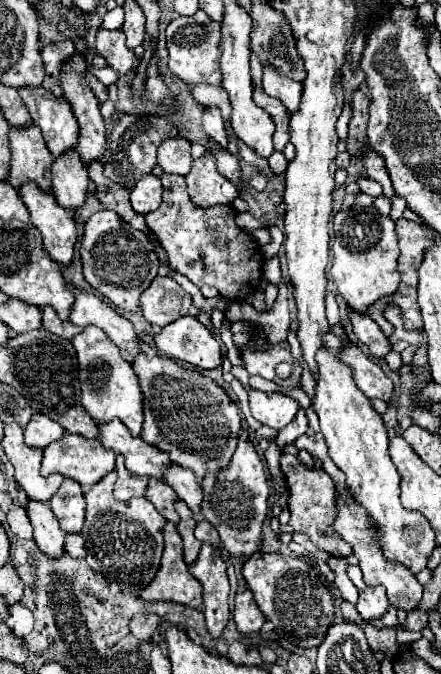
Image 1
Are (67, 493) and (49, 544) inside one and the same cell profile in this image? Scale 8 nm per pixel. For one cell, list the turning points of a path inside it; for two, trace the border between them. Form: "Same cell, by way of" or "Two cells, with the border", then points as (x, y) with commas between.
Two cells, with the border (49, 501), (50, 508), (52, 509), (54, 516), (57, 518), (60, 528), (67, 533)

